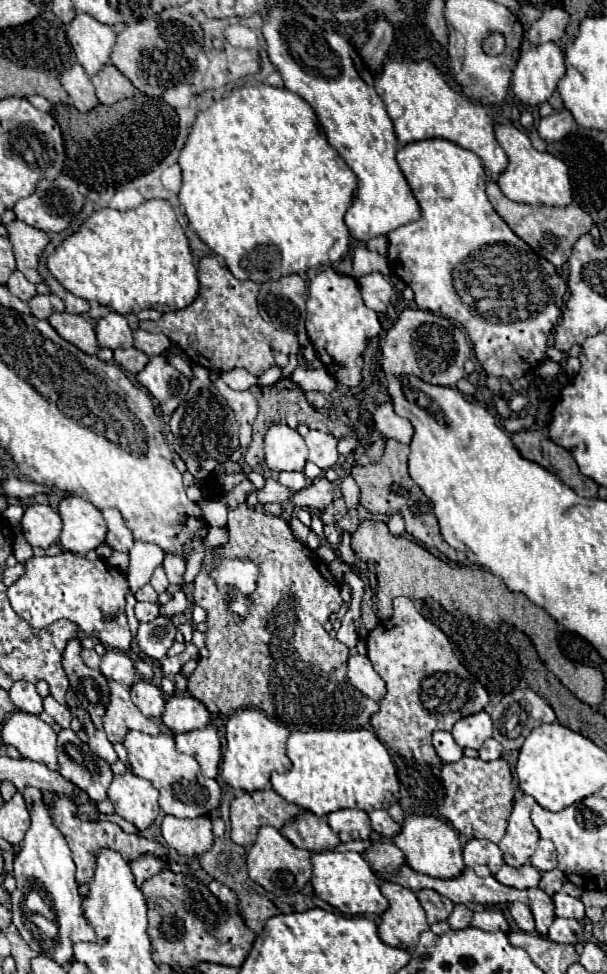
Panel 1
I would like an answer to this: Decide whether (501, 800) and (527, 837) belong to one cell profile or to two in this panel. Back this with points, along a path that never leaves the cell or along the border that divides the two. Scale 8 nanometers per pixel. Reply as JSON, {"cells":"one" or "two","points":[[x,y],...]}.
{"cells":"two","points":[[498,845],[499,841],[501,841],[501,839],[505,837],[505,833],[507,833],[507,823],[513,808],[514,798],[516,795]]}

